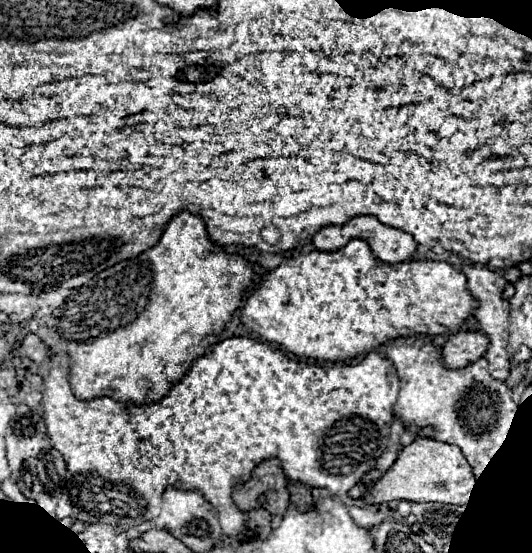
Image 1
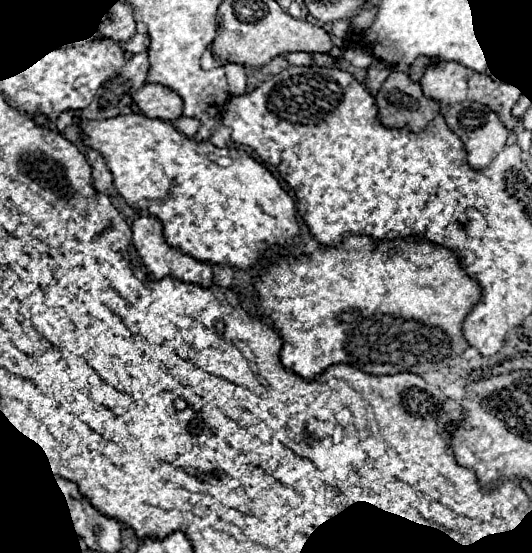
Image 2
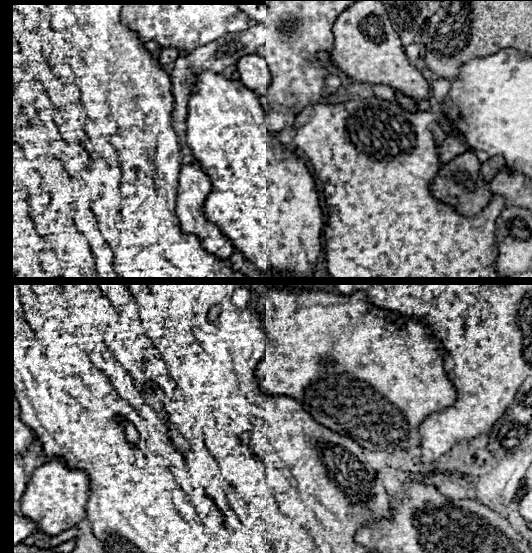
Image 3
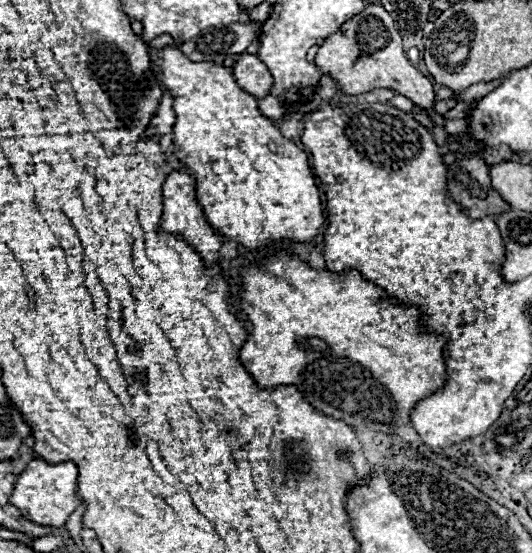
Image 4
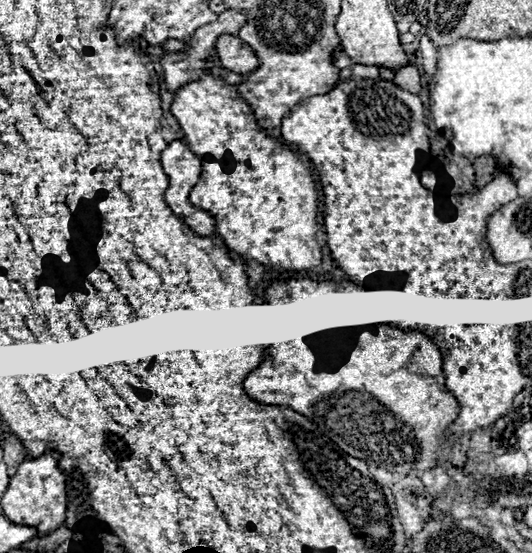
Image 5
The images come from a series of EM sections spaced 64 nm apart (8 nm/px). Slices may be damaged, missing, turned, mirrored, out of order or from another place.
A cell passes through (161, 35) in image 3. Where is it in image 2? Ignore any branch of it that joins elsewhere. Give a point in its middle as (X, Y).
(35, 78)

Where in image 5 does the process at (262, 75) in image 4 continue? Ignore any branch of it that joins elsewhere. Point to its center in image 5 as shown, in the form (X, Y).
(236, 56)

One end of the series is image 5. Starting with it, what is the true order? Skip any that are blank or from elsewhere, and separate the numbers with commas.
5, 1, 3, 2, 4

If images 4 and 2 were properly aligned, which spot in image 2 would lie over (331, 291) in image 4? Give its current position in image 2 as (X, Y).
(330, 260)

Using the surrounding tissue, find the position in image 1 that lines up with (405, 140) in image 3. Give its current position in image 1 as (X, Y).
(326, 463)

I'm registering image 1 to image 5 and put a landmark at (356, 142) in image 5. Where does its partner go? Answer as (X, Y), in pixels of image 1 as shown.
(333, 412)

